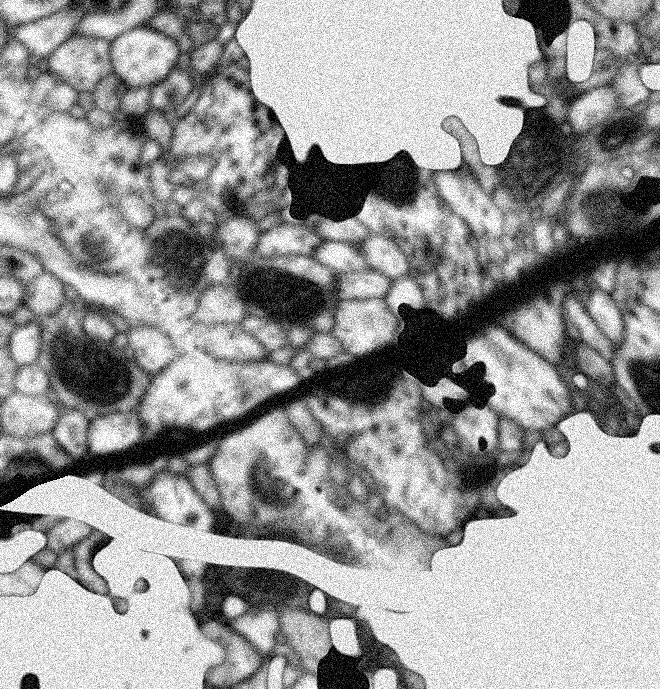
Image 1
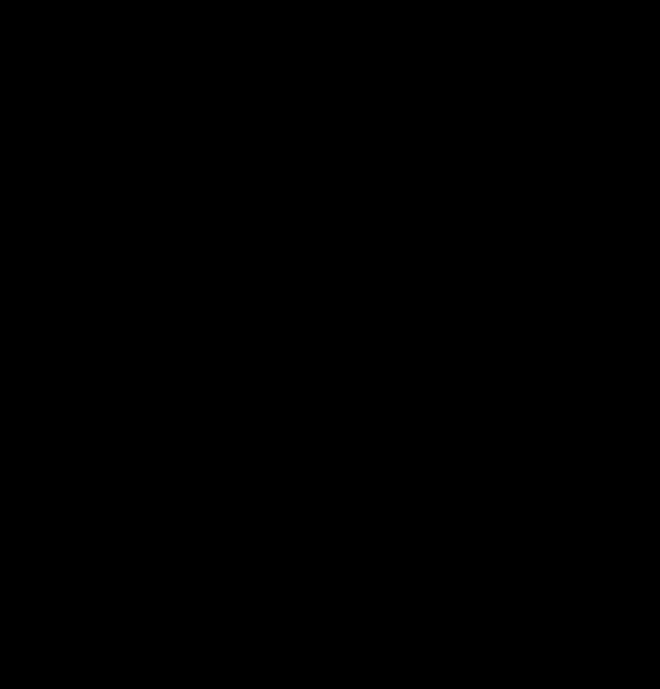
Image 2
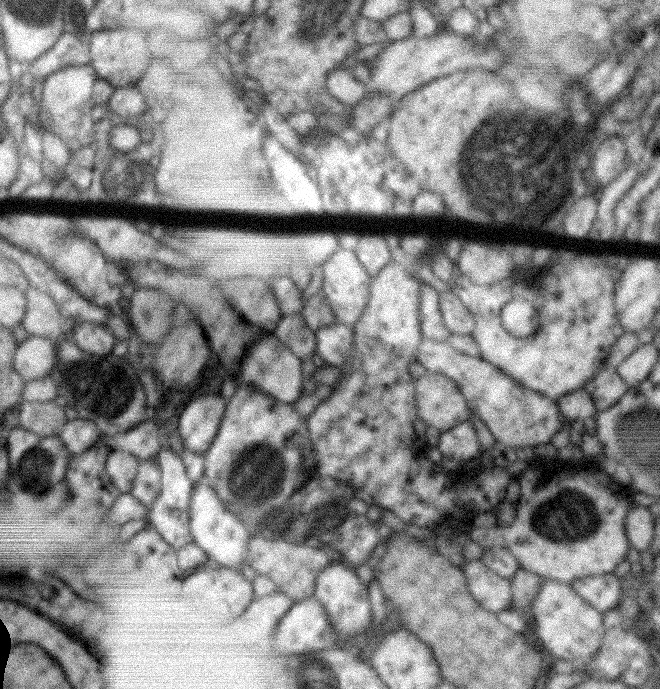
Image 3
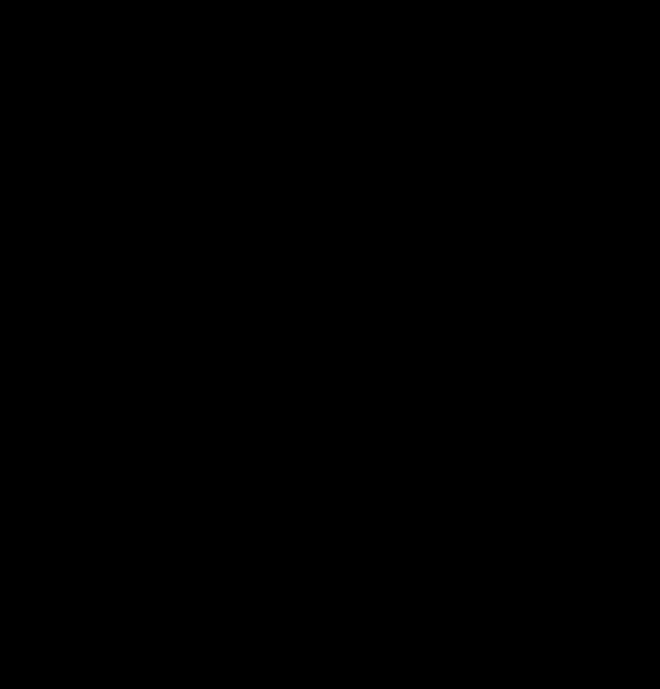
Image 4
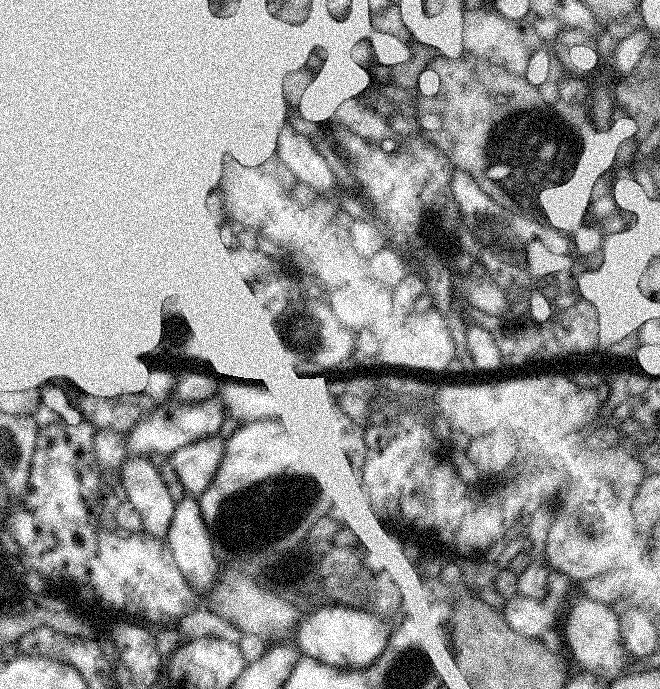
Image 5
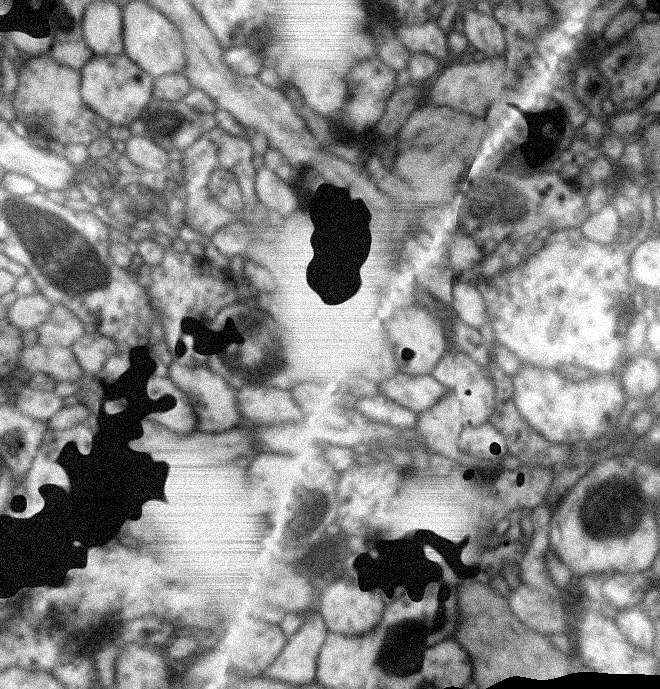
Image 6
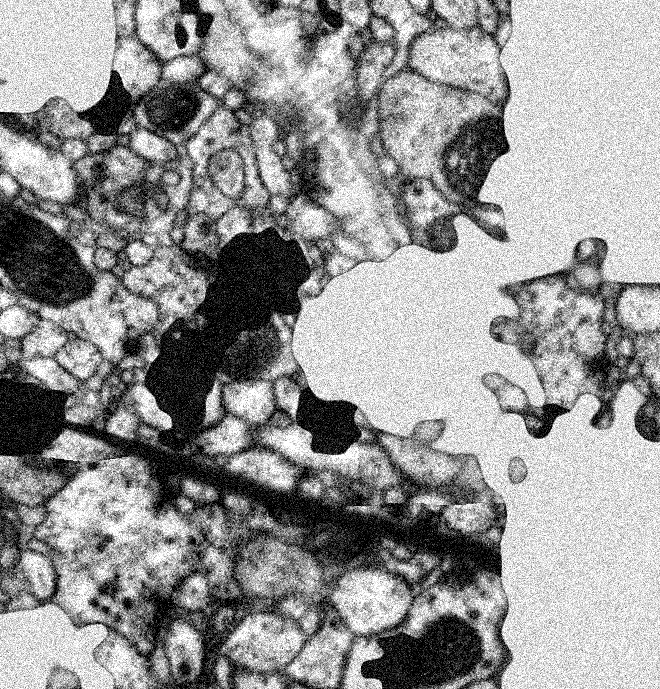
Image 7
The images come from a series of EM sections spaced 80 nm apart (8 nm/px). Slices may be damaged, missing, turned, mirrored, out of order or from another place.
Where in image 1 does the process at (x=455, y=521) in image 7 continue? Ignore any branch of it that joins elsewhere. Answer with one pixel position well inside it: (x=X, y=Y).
(x=477, y=430)

